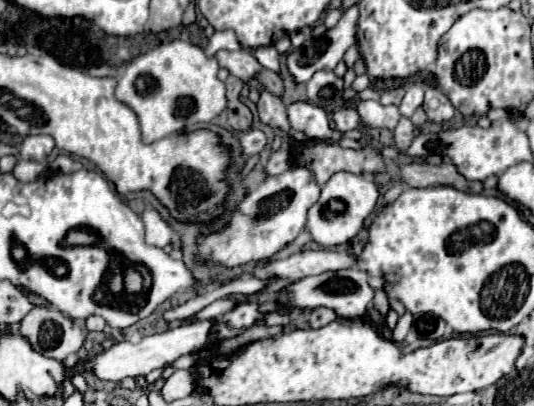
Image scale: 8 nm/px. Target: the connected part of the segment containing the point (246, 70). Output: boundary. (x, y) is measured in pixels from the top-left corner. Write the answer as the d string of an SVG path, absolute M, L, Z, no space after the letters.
M219 50L215 54L215 58L219 60L219 66L229 70L229 74L241 78L243 82L247 82L249 78L255 78L257 72L263 70L263 66L255 60L253 52L249 50L235 50L235 52L229 52L229 50Z

